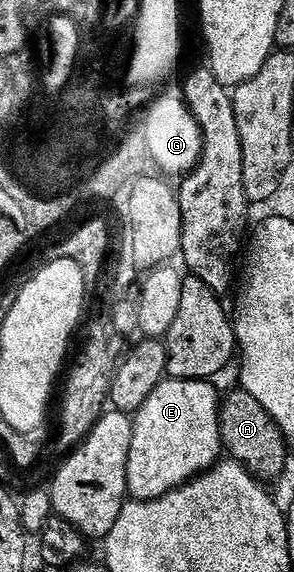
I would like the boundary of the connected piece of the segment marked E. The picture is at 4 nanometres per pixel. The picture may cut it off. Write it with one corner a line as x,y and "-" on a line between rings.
167,377
133,415
132,448
128,452
126,469
126,489
133,501
151,502
172,492
177,486
185,486
223,457
222,425
218,415
220,393
214,385
210,380

